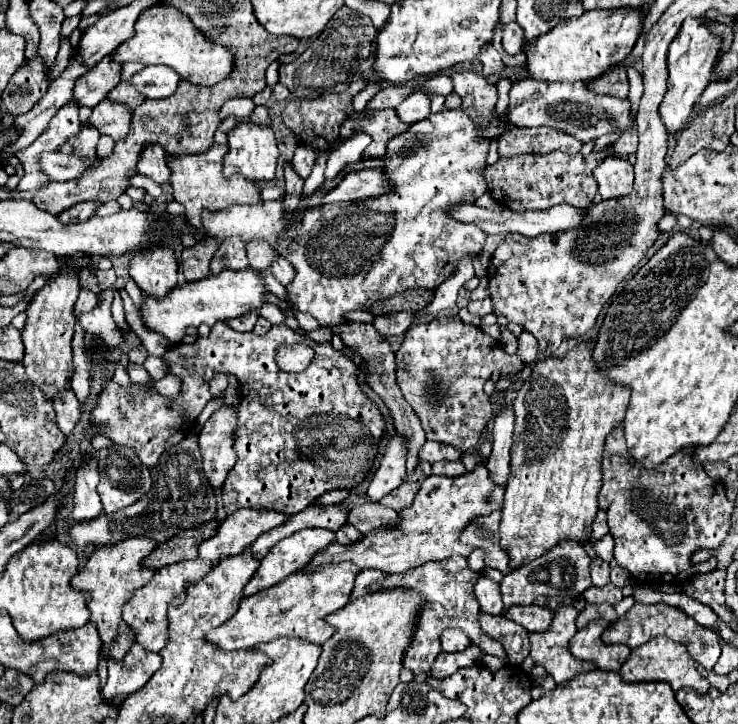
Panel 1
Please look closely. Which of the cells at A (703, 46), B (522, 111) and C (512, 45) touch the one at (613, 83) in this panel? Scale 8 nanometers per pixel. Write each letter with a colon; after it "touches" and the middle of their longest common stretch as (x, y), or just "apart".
A: apart
B: touches (604, 94)
C: apart

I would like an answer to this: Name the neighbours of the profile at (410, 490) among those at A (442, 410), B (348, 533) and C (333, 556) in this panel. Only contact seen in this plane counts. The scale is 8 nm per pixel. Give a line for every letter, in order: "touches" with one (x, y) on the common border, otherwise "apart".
A: apart
B: apart
C: touches (413, 499)

